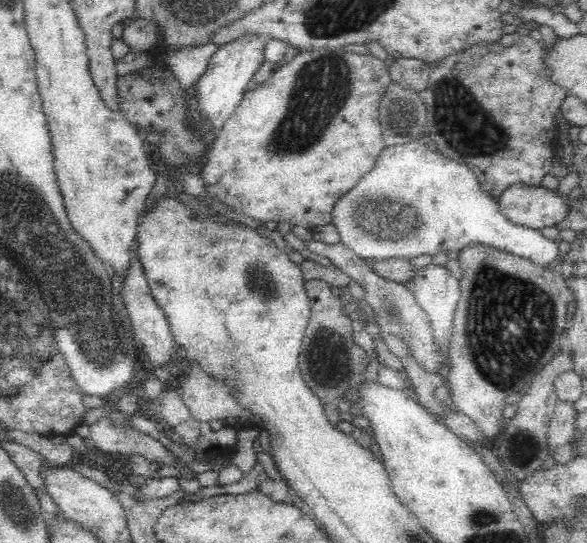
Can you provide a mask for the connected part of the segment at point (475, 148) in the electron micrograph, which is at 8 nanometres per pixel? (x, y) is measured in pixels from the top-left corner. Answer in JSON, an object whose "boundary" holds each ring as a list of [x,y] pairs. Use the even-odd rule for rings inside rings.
{"boundary":[[[530,35],[520,36],[512,46],[508,47],[503,46],[502,42],[476,43],[474,46],[466,47],[457,53],[449,54],[446,58],[441,58],[437,62],[437,66],[431,70],[427,87],[420,93],[420,99],[427,109],[426,132],[430,132],[430,138],[437,145],[438,152],[452,160],[468,165],[470,172],[473,172],[480,182],[481,189],[492,198],[499,197],[508,186],[512,186],[514,183],[540,186],[544,176],[551,172],[552,164],[558,161],[559,150],[555,143],[554,115],[559,112],[562,102],[569,96],[569,92],[568,89],[564,89],[562,85],[554,83],[550,79],[550,67],[544,61],[544,48],[542,40],[536,41]]]}

